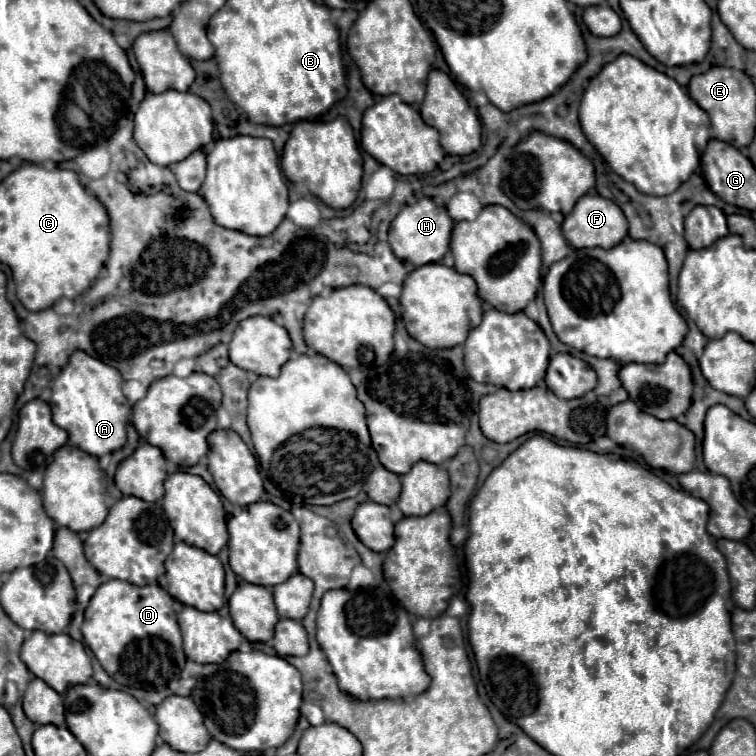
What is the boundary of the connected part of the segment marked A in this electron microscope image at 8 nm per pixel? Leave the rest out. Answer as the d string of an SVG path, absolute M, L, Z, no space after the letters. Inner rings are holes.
M77 350L71 354L67 366L53 380L51 410L53 422L69 434L71 444L89 452L91 456L105 456L123 448L127 442L127 420L131 414L131 404L121 392L123 378L119 370L103 364L101 360Z

